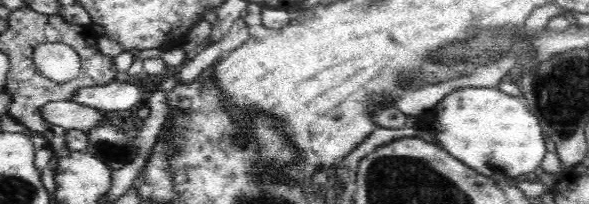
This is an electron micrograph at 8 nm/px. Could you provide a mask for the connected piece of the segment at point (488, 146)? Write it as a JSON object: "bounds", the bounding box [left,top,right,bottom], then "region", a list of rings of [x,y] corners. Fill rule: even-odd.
{"bounds":[430,87,548,178],"region":[[[470,87],[455,90],[444,96],[433,109],[436,118],[432,120],[430,130],[434,130],[434,141],[440,142],[442,149],[482,176],[504,172],[504,176],[516,178],[520,174],[533,173],[548,152],[540,121],[528,110],[522,98],[510,96],[500,89]]]}

